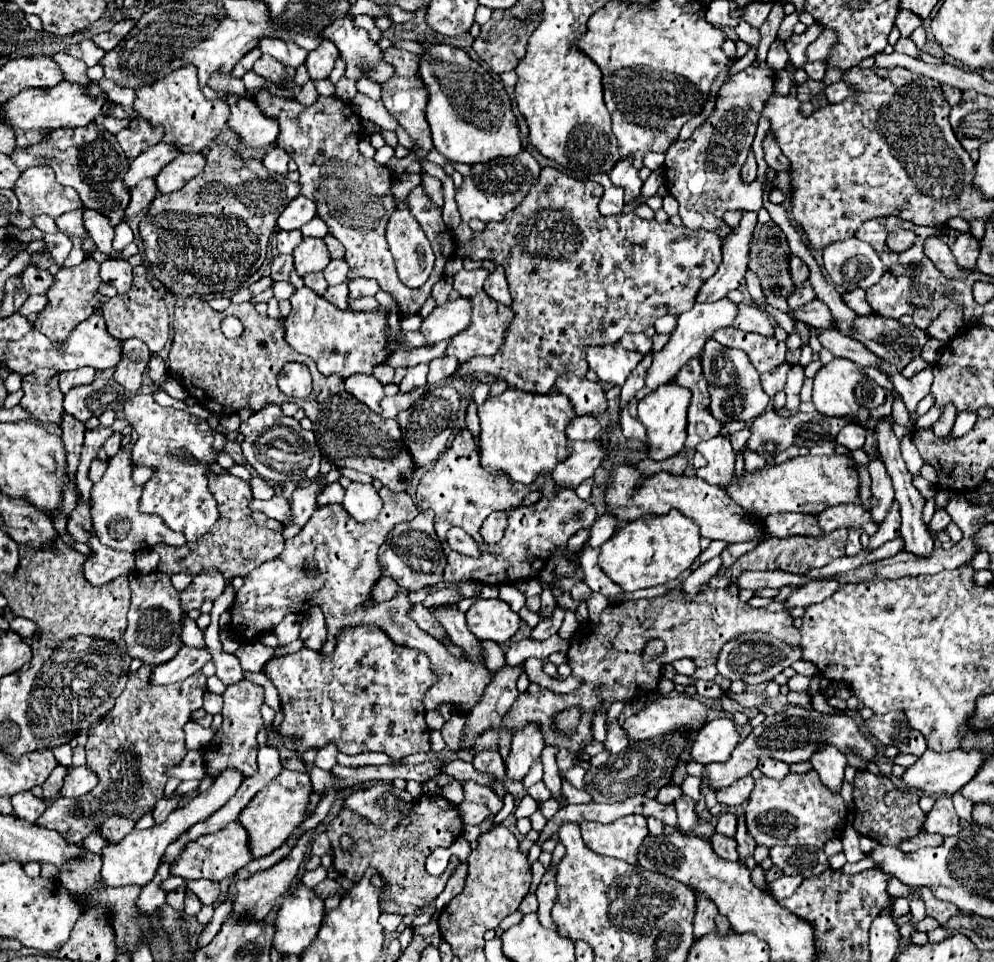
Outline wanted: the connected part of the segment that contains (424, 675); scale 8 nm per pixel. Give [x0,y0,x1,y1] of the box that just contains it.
[264,626,438,760]

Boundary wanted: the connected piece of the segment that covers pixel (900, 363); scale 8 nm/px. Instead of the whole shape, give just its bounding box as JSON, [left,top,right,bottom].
[854,314,928,370]

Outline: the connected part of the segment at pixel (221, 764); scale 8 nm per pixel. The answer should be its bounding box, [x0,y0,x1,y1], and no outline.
[202,680,264,780]

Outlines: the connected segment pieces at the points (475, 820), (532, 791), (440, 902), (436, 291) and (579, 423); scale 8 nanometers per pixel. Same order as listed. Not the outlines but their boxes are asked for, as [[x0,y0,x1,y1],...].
[[458,802,490,824],[528,780,551,802],[434,864,468,912],[431,276,453,306],[566,416,602,440]]

